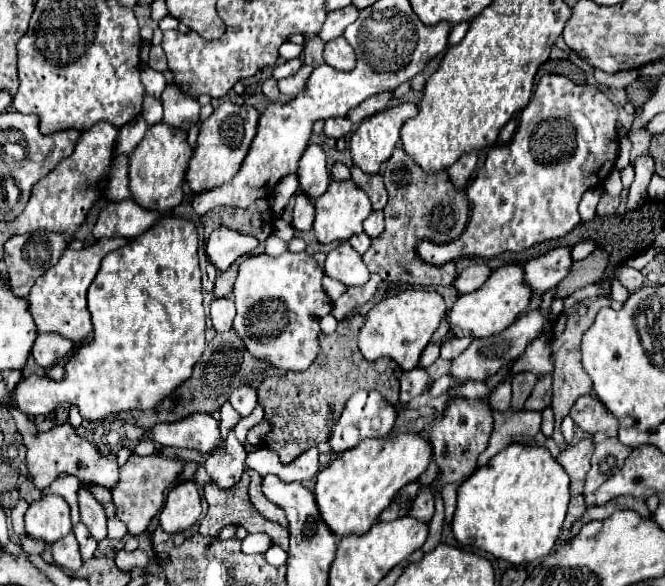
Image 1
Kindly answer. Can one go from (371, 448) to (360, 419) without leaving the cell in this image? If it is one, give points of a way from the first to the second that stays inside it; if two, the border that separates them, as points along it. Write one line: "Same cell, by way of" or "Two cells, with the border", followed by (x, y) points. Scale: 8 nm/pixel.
Two cells, with the border (340, 454), (348, 451), (348, 449), (354, 449), (356, 445), (361, 444), (361, 442), (363, 440), (366, 440), (367, 438), (387, 437), (392, 432)

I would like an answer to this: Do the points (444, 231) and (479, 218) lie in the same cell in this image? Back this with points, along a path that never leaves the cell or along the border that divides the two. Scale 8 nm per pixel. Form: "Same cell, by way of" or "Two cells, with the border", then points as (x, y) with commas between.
Two cells, with the border (419, 243), (420, 241), (428, 240), (437, 244), (444, 244), (452, 242), (462, 235), (468, 224), (471, 211), (467, 194)

